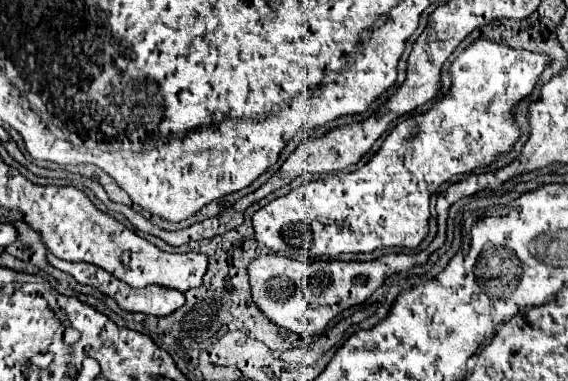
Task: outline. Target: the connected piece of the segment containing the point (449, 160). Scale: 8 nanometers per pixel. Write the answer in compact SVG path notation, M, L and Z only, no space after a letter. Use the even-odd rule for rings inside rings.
M480 36L476 42L472 42L450 66L450 74L452 74L452 86L448 90L448 94L442 96L442 100L438 100L428 112L420 114L420 116L414 116L410 120L402 120L398 122L398 126L386 136L384 144L380 146L380 150L358 170L354 172L344 172L344 174L334 174L334 176L324 176L324 178L318 178L318 180L312 180L308 184L302 184L298 188L294 188L292 192L288 192L286 196L280 196L272 202L268 202L264 208L260 208L254 216L252 216L252 224L254 224L254 232L256 232L256 240L262 242L264 246L268 246L270 250L274 252L284 252L292 258L298 258L298 260L306 260L306 258L336 258L340 254L348 254L348 252L374 252L378 248L416 248L428 234L428 220L430 220L430 210L428 210L428 200L430 196L438 190L438 186L442 182L448 182L452 176L458 176L458 174L470 174L474 168L480 168L480 166L488 166L492 162L496 162L498 158L502 158L504 154L508 154L514 144L518 142L520 138L520 124L514 120L514 108L516 104L530 96L540 74L544 72L546 66L552 64L552 58L546 56L546 54L538 54L538 52L530 52L530 50L524 50L524 48L510 48L510 46L504 46L504 44L498 44L486 36ZM308 236L312 236L312 242L310 246L306 246L306 240Z

